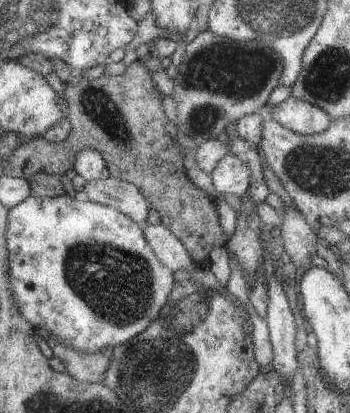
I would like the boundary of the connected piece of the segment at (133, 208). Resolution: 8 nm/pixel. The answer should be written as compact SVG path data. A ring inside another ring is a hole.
M110 177L88 181L84 188L81 197L118 209L138 223L141 229L147 225L147 213L151 205L133 182Z

